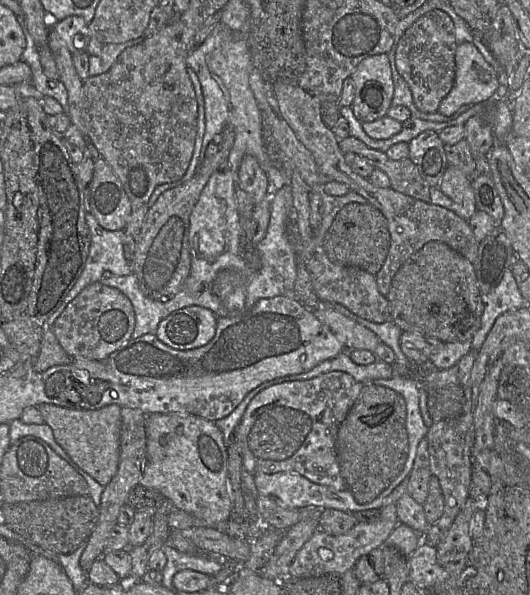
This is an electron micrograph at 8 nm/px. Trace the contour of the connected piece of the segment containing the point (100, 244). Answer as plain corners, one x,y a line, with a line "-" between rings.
90,212
86,213
85,219
91,233
89,255
82,274
62,305
68,305
84,288
100,281
106,274
125,276
133,273
132,264
124,256
124,231
102,228

